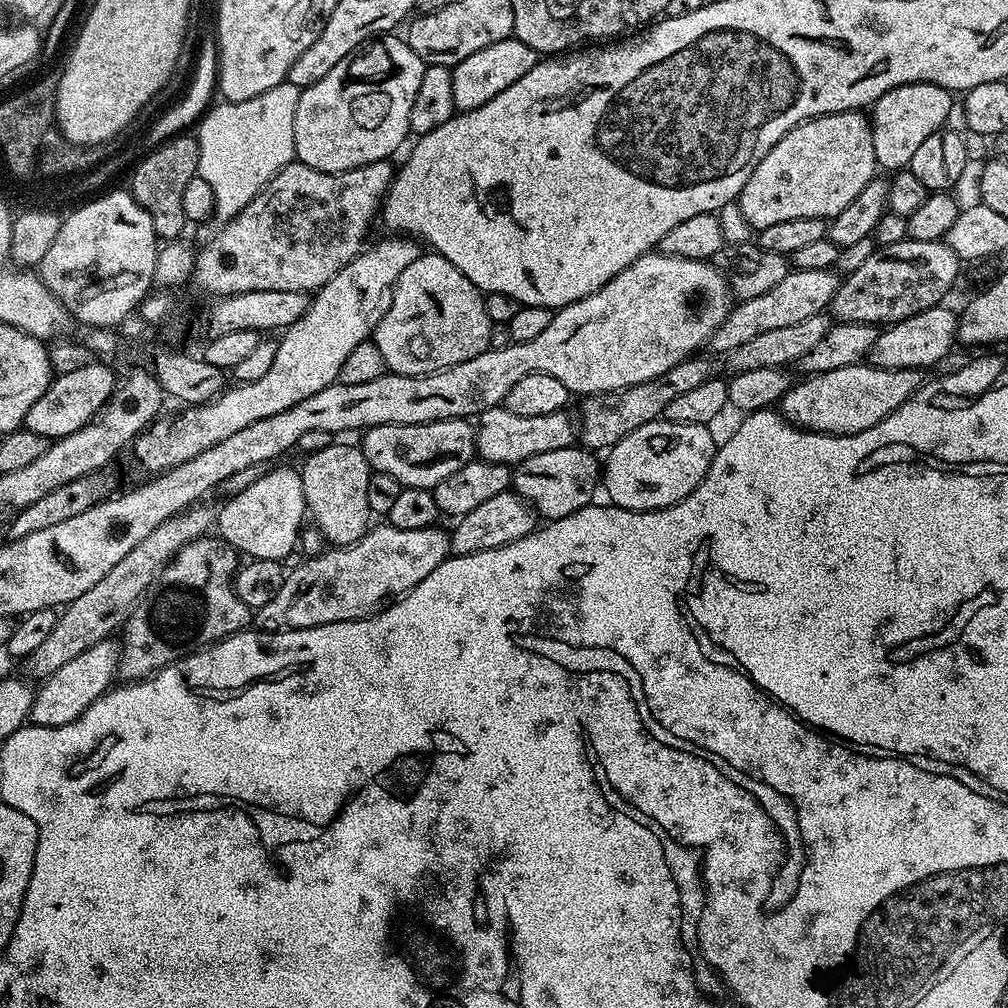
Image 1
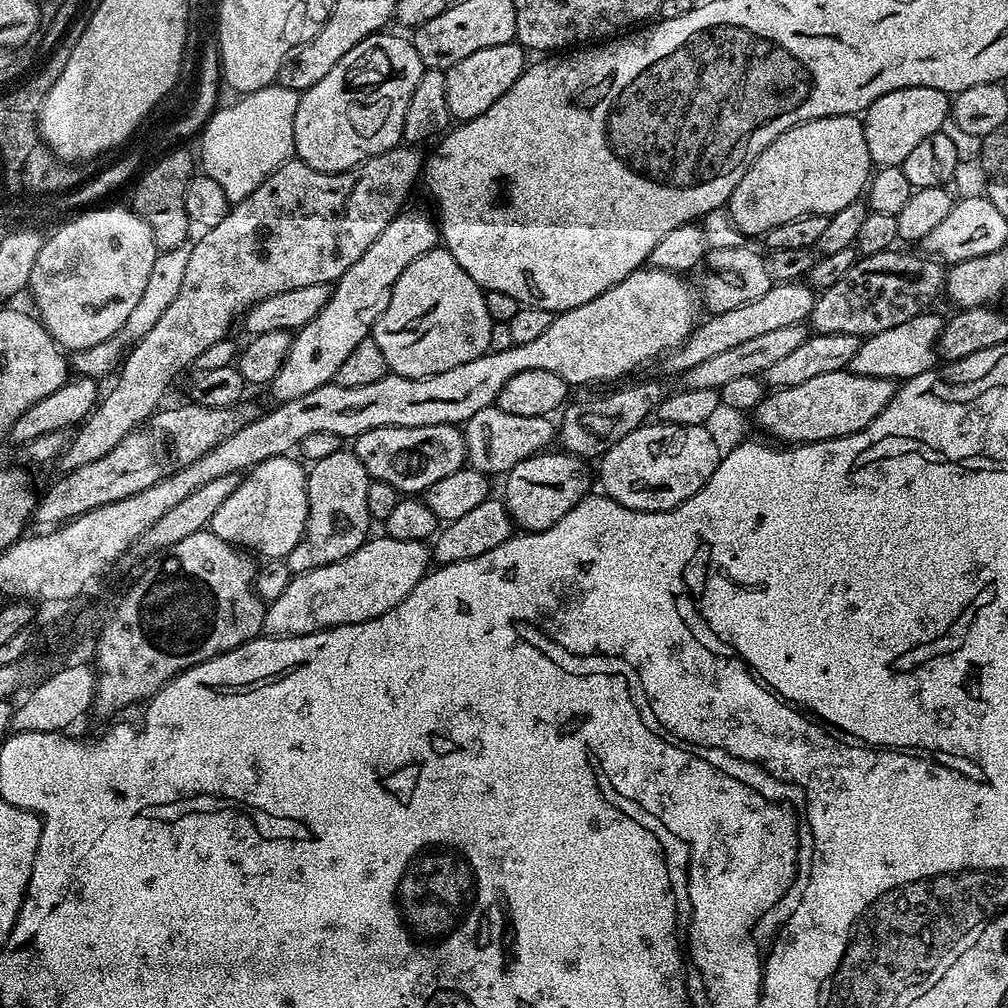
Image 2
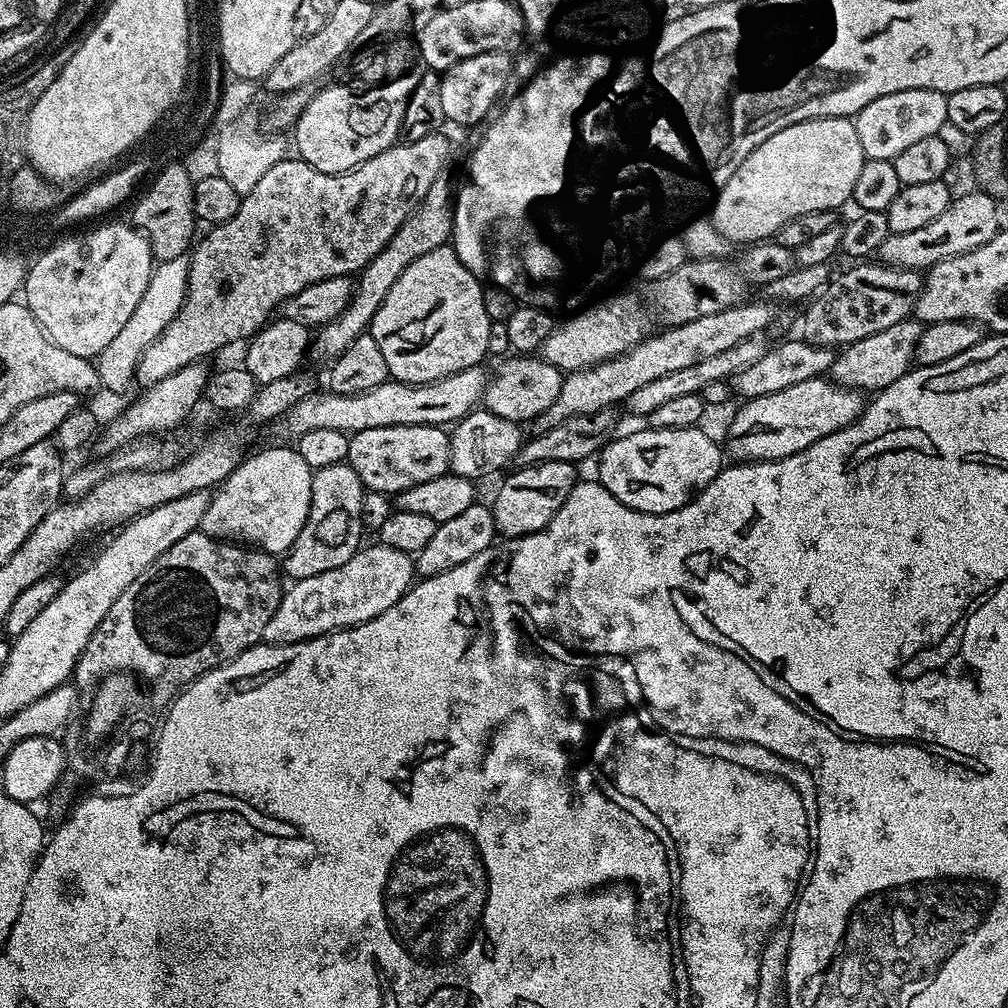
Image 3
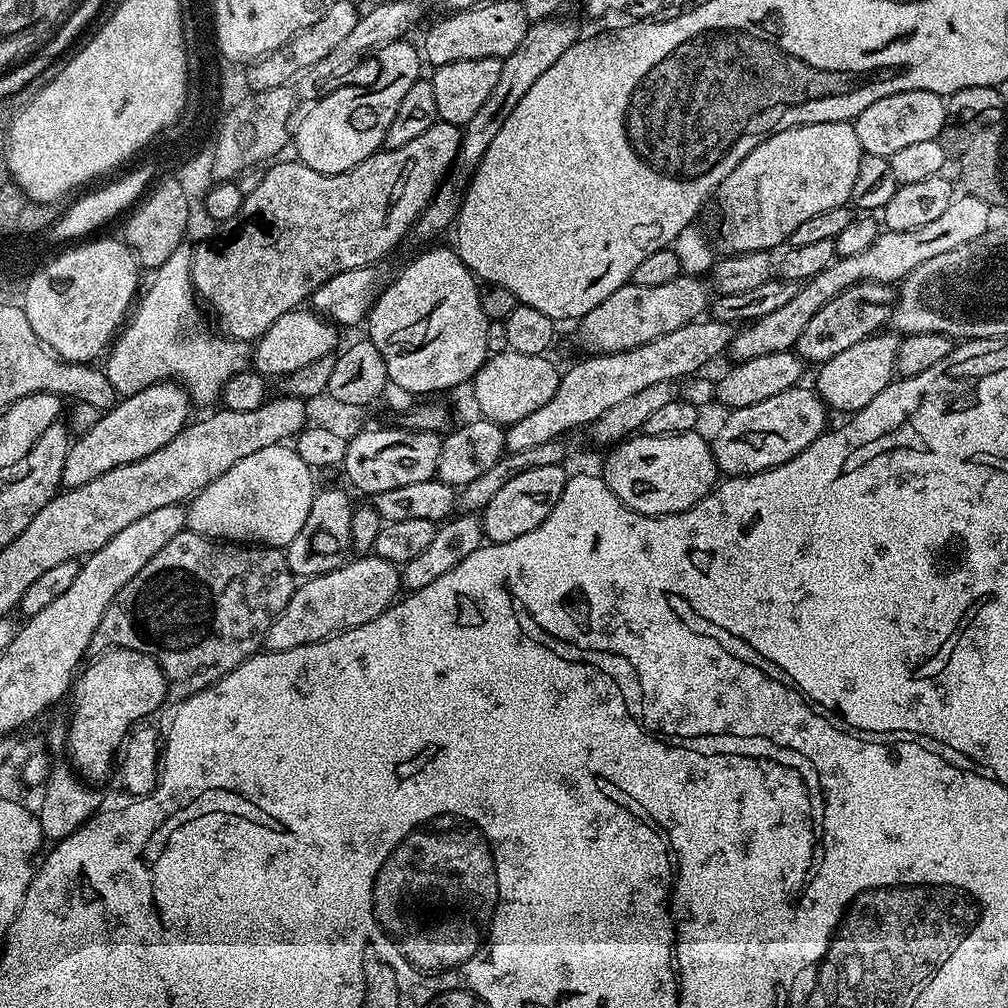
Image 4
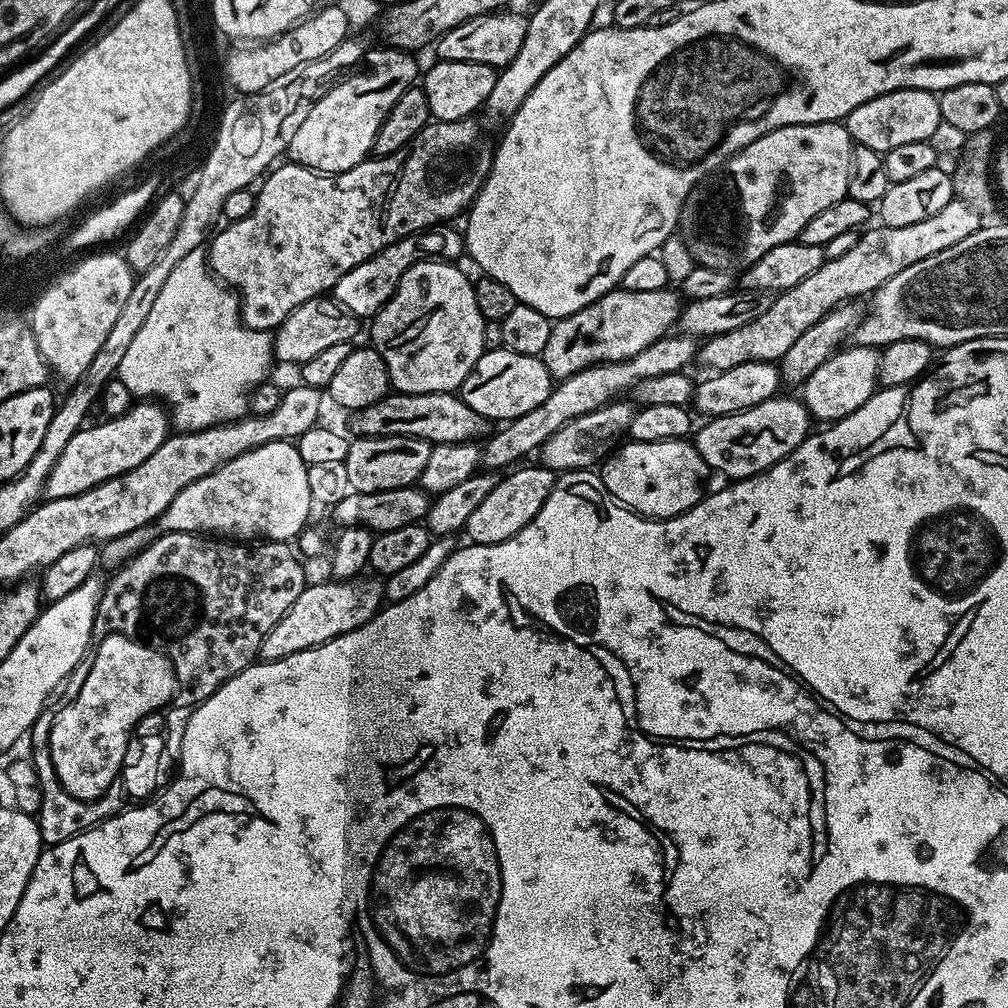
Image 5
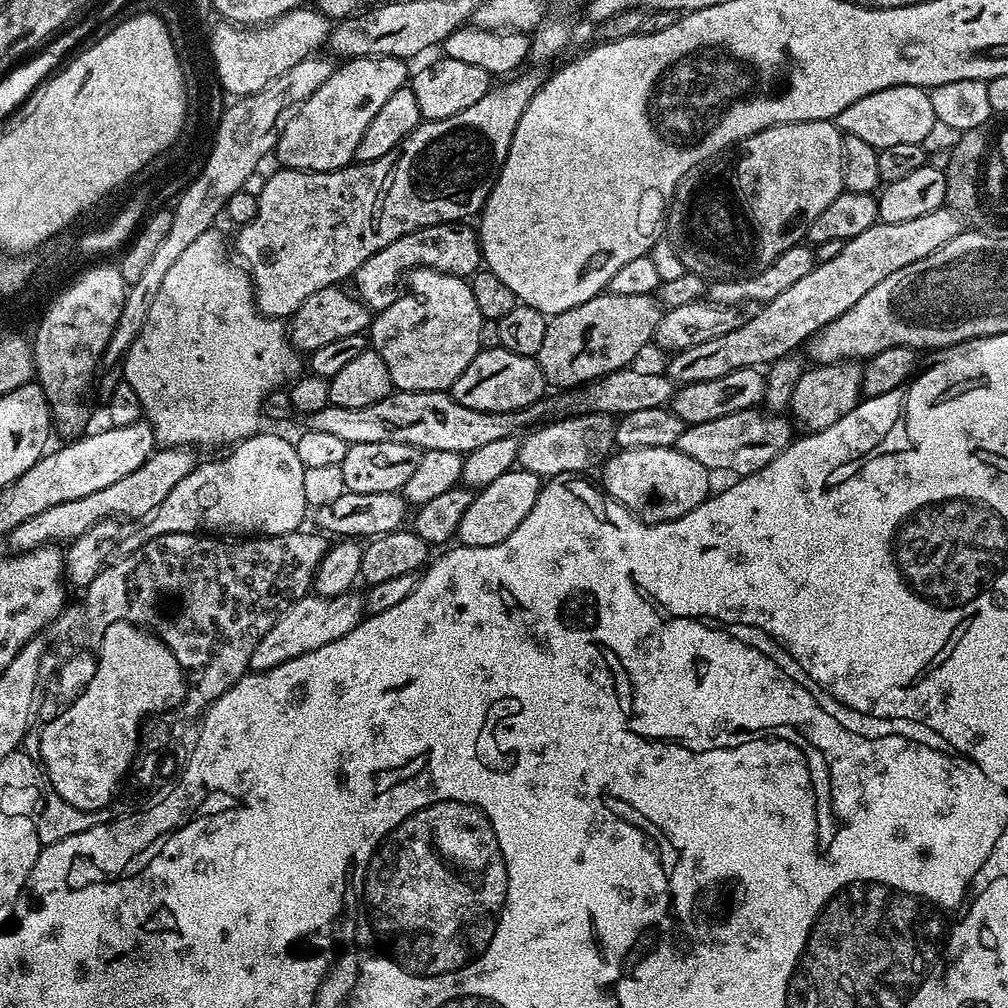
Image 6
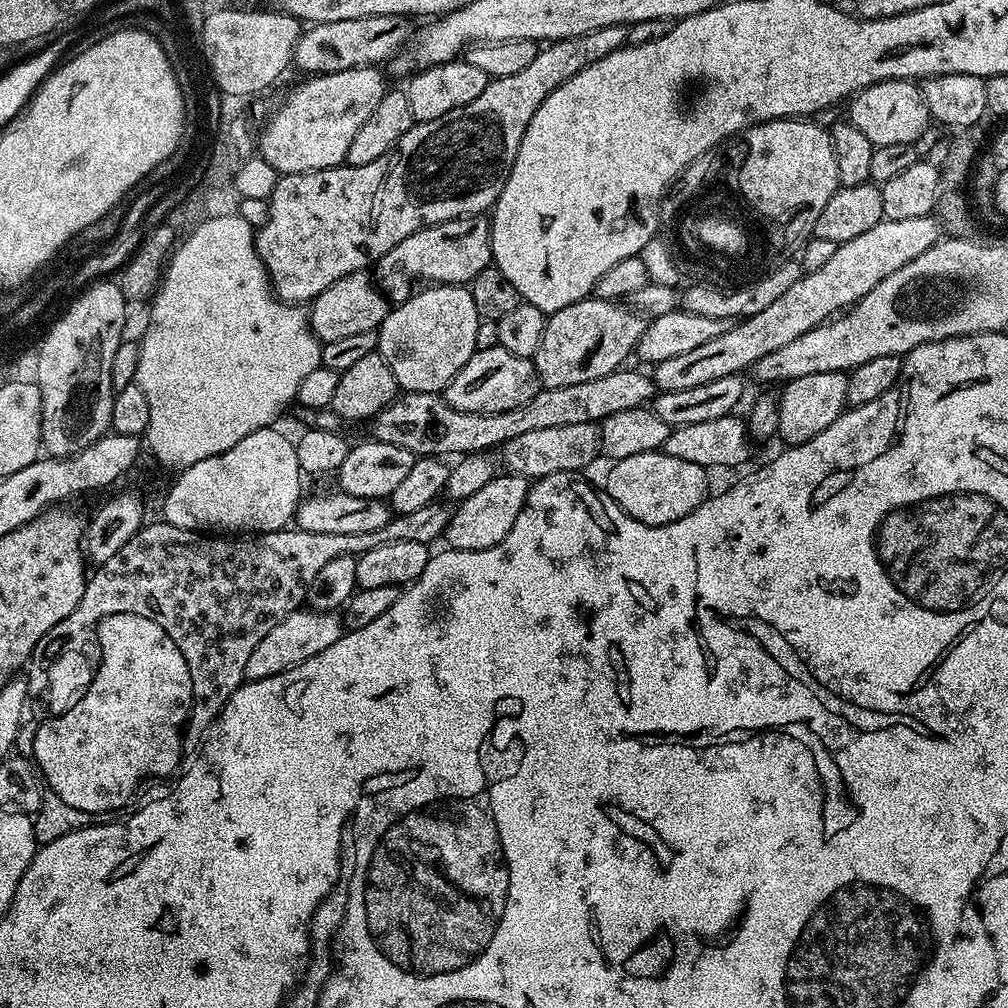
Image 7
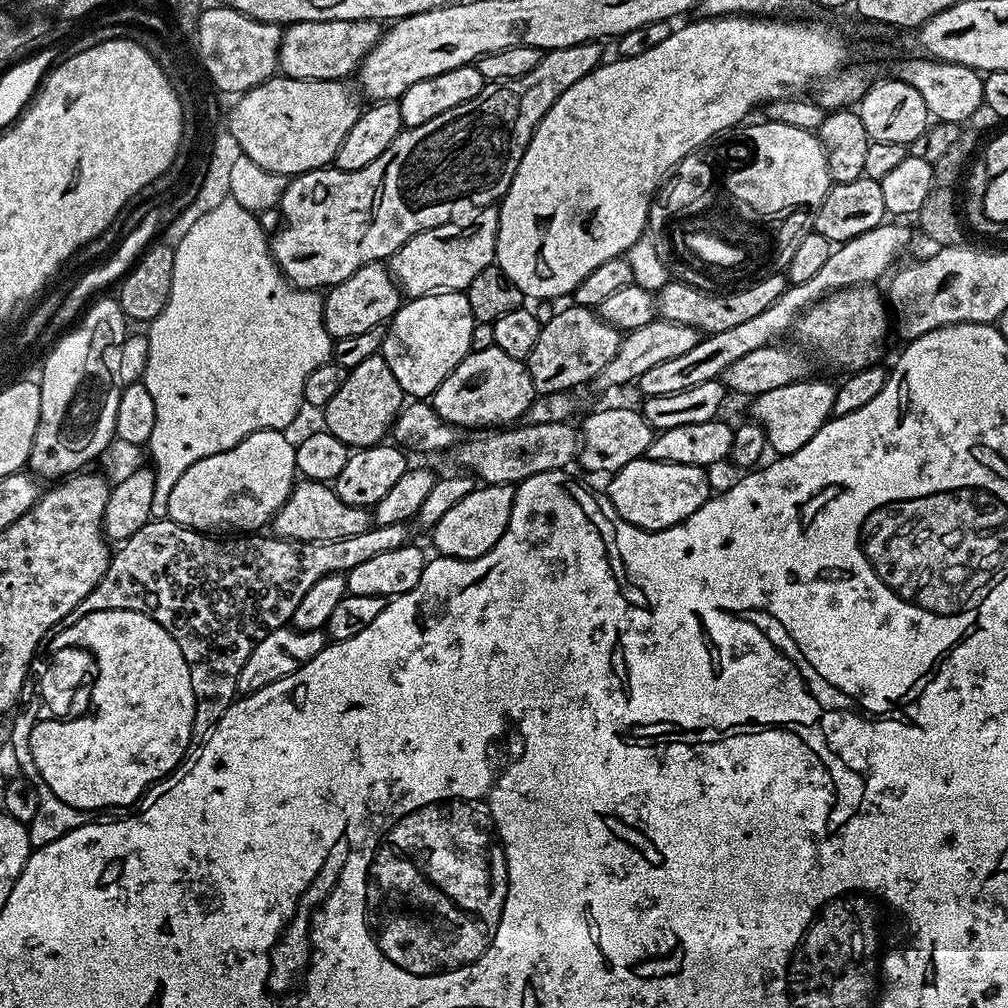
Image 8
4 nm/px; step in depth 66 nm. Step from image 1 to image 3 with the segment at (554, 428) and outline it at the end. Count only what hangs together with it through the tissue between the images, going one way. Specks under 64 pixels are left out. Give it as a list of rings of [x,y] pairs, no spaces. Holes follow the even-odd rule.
[[[487,410],[469,412],[450,432],[451,471],[473,482],[481,482],[495,472],[503,473],[526,441],[526,433],[520,428],[517,421],[498,418],[498,414]]]

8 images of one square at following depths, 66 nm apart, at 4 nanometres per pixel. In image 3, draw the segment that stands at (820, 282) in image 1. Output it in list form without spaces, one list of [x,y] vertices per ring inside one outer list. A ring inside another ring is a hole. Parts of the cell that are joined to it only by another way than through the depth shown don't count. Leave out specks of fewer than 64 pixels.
[[[771,303],[768,304],[736,304],[718,314],[694,318],[694,322],[665,327],[661,336],[650,336],[642,340],[630,352],[623,352],[601,364],[567,373],[562,382],[562,390],[558,392],[558,398],[554,400],[550,410],[536,417],[535,431],[545,432],[558,426],[558,422],[566,422],[566,418],[574,418],[578,414],[615,409],[616,404],[623,405],[630,398],[630,394],[634,394],[634,390],[648,385],[649,382],[666,378],[666,374],[689,366],[698,366],[698,362],[711,358],[713,354],[722,354],[730,350],[730,346],[738,346],[738,342],[749,340],[751,336],[760,336],[763,328],[770,327],[776,316],[777,309]]]

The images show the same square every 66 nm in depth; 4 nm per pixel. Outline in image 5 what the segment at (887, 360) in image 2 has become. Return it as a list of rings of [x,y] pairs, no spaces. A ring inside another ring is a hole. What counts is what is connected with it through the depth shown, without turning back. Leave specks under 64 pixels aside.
[[[853,343],[833,352],[802,386],[802,399],[808,407],[808,415],[816,422],[835,422],[854,414],[858,406],[878,391],[878,352],[870,346]],[[824,420],[824,421],[820,421]]]

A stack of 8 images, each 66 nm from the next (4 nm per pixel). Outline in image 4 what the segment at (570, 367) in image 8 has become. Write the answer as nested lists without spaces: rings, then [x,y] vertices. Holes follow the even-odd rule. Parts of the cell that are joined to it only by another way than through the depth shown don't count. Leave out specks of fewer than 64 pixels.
[[[685,274],[662,286],[638,286],[631,282],[623,284],[614,290],[614,294],[610,294],[610,298],[575,321],[576,333],[572,340],[581,348],[581,353],[590,356],[634,350],[646,342],[654,342],[654,338],[670,334],[670,330],[678,330],[701,319],[710,308],[708,292],[709,285],[701,277]]]

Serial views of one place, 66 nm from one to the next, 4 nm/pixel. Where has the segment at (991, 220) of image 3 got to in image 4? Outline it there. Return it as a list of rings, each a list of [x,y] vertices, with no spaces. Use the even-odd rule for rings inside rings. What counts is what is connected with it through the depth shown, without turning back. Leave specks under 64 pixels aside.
[[[967,194],[957,195],[946,206],[946,210],[939,218],[933,218],[923,226],[917,226],[914,230],[898,230],[897,232],[881,231],[878,238],[862,254],[850,254],[837,258],[822,274],[818,274],[813,280],[800,284],[798,294],[781,306],[779,310],[773,310],[762,318],[745,323],[733,335],[732,343],[728,345],[727,355],[733,356],[733,361],[749,360],[750,358],[762,358],[762,354],[778,354],[795,349],[798,342],[798,334],[806,330],[810,318],[830,302],[842,290],[846,290],[855,284],[861,284],[863,280],[876,280],[880,284],[895,285],[904,280],[910,270],[922,266],[929,258],[935,258],[938,254],[946,254],[957,246],[966,246],[966,242],[974,242],[974,238],[982,238],[993,223],[993,209],[988,207],[982,198],[974,198]]]

